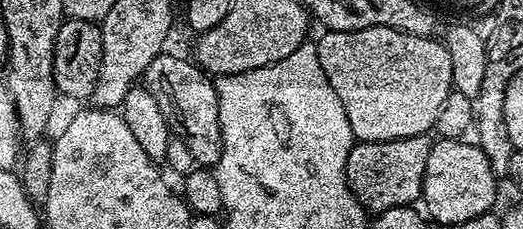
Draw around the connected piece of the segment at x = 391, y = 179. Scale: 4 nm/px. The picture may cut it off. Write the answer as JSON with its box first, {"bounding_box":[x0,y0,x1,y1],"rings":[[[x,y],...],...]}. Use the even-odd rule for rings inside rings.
{"bounding_box":[346,134,431,213],"rings":[[[429,134],[392,141],[355,142],[348,157],[346,180],[358,198],[358,204],[370,213],[417,204],[422,197],[424,169],[431,142]]]}

